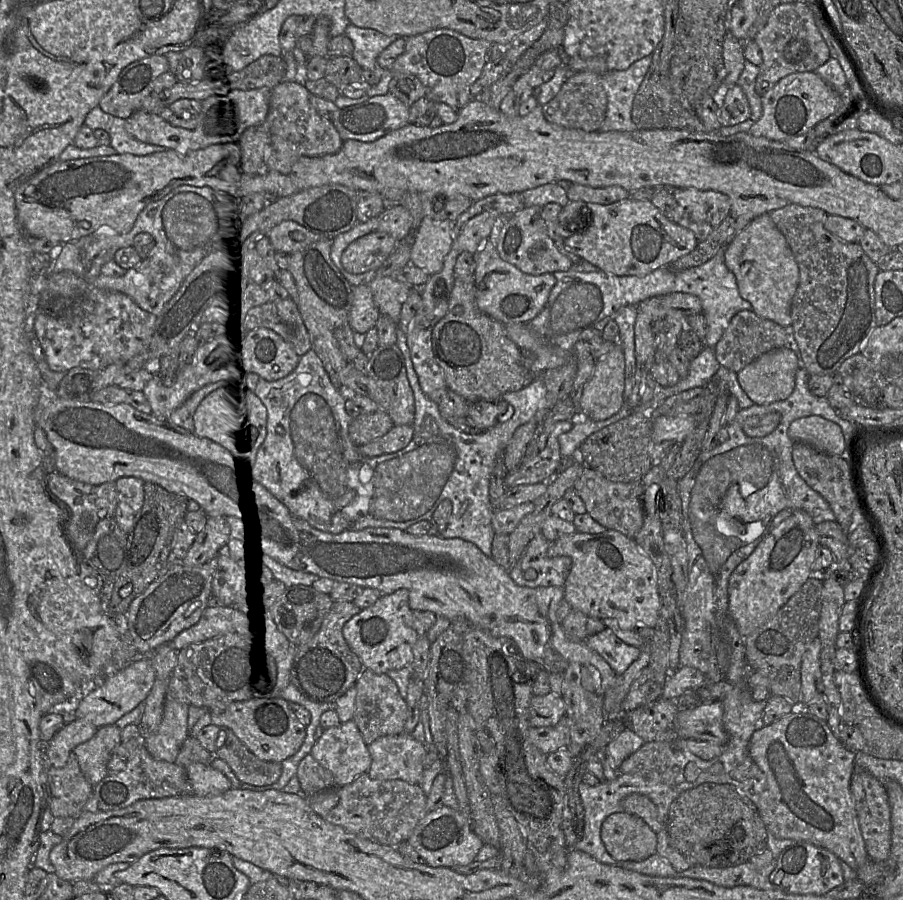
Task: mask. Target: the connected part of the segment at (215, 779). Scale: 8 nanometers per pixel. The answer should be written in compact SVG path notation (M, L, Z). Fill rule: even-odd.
M194 762L185 769L194 795L204 797L223 793L232 788L227 776L211 764Z

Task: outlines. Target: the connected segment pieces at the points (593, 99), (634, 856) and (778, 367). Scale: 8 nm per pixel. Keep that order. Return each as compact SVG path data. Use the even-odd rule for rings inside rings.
M580 71L572 73L556 96L542 106L542 114L551 124L592 132L599 130L605 118L606 109L607 94L601 76L589 71Z
M626 812L611 814L604 820L601 839L617 862L642 861L656 853L657 834L641 818Z
M786 346L774 348L756 358L737 373L737 380L758 405L789 397L795 387L797 356Z

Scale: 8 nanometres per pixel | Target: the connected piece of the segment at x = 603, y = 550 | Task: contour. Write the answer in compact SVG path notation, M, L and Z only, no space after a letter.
M612 529L599 534L576 531L551 542L547 555L549 557L568 556L572 560L563 586L564 599L569 603L571 609L578 610L587 617L600 620L611 618L623 630L655 627L660 610L656 570L653 562L640 550L634 539Z

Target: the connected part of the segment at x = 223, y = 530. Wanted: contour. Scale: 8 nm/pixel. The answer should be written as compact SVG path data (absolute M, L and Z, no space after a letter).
M208 516L203 530L197 533L196 538L182 559L185 566L202 565L215 556L226 546L230 539L230 525L227 517Z

